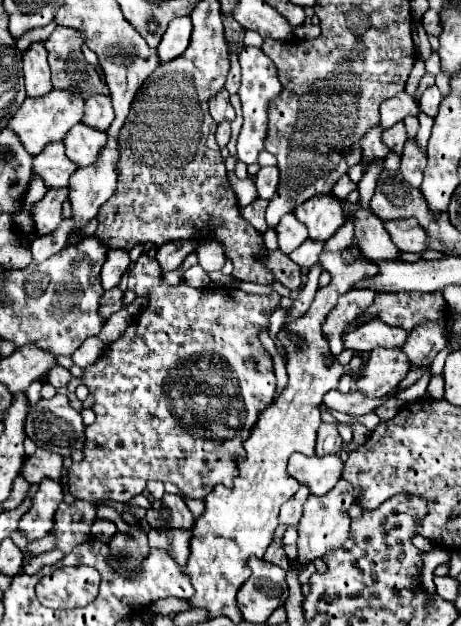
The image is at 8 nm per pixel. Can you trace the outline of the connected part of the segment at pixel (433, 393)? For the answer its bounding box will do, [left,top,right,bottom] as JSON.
[426,375,444,401]

